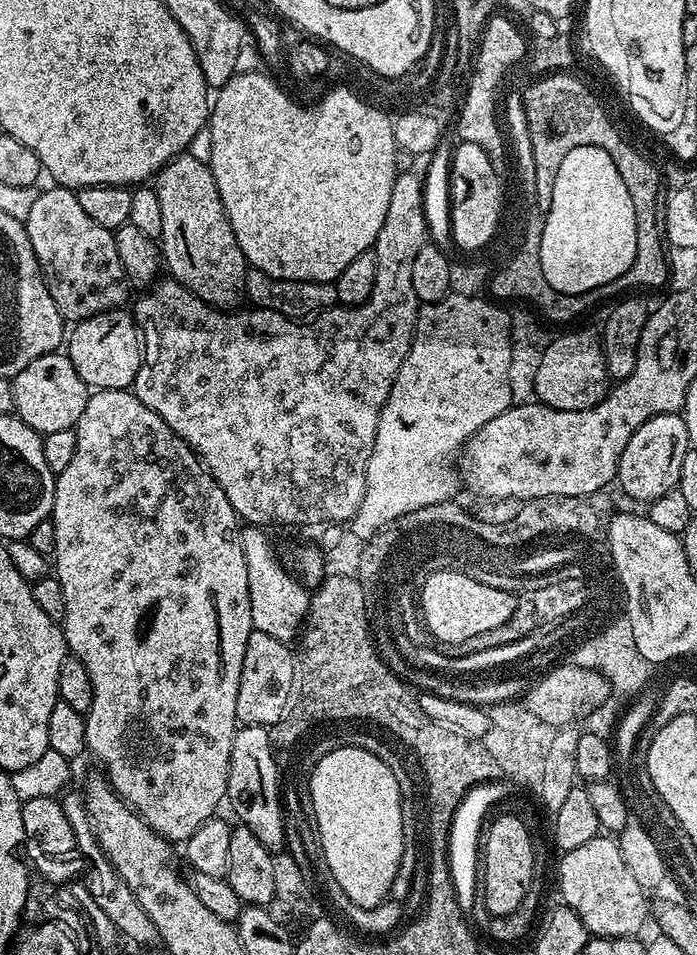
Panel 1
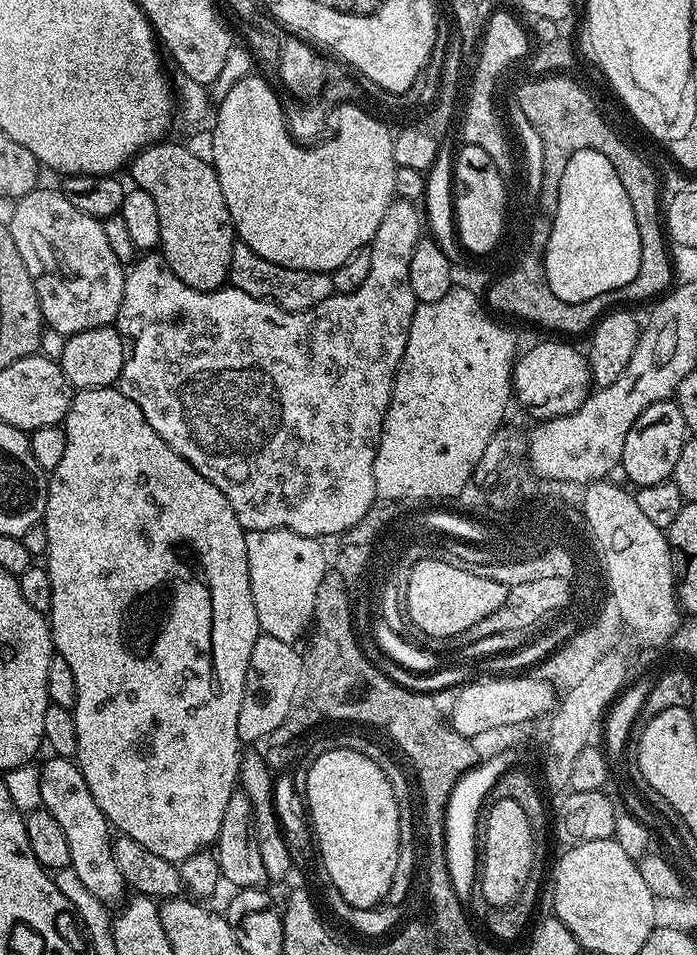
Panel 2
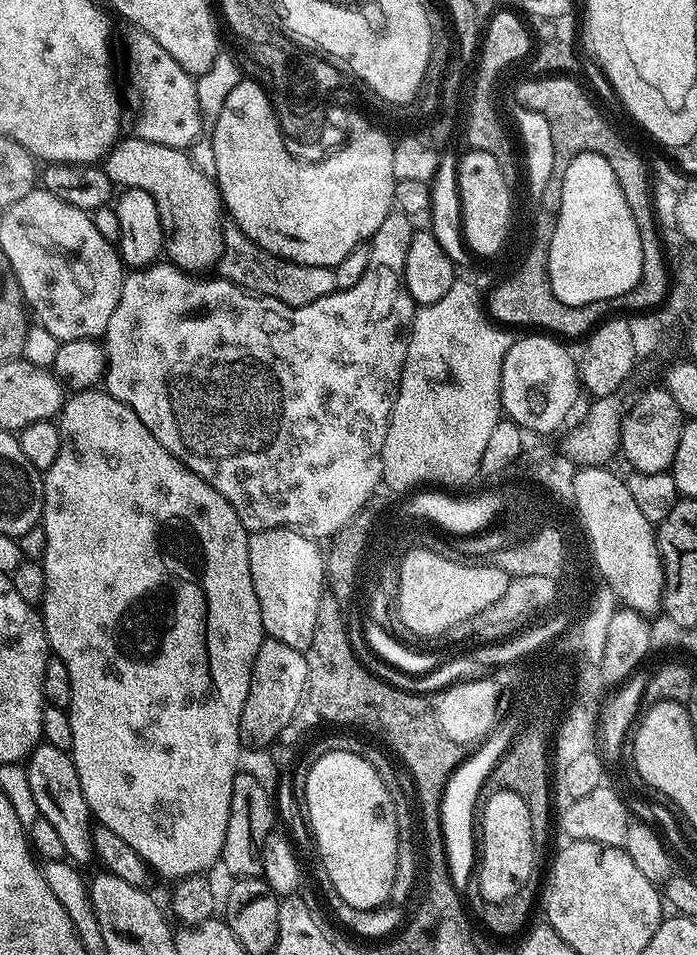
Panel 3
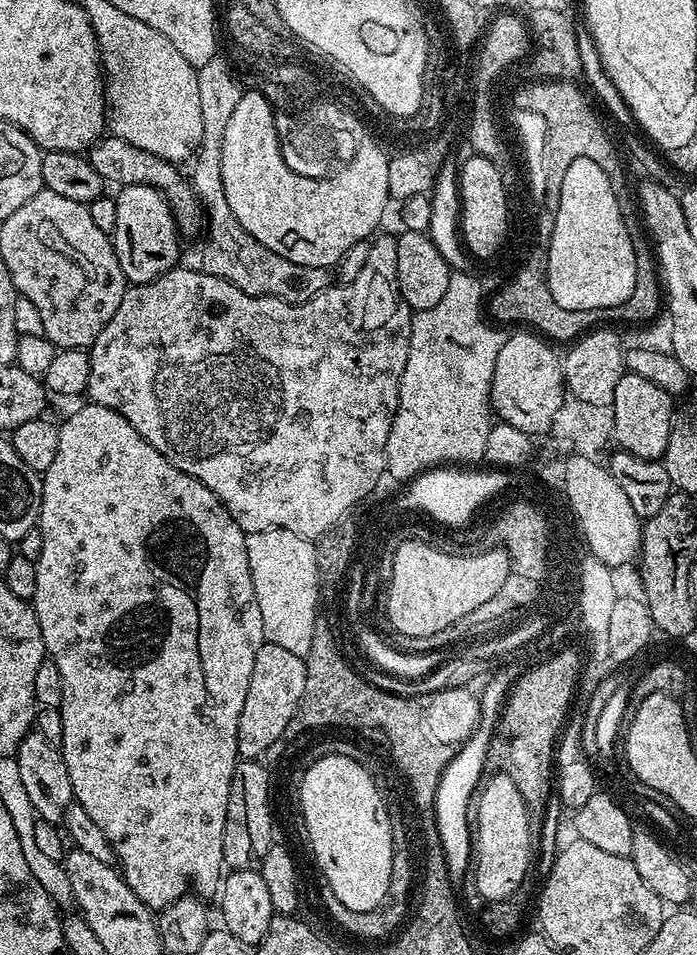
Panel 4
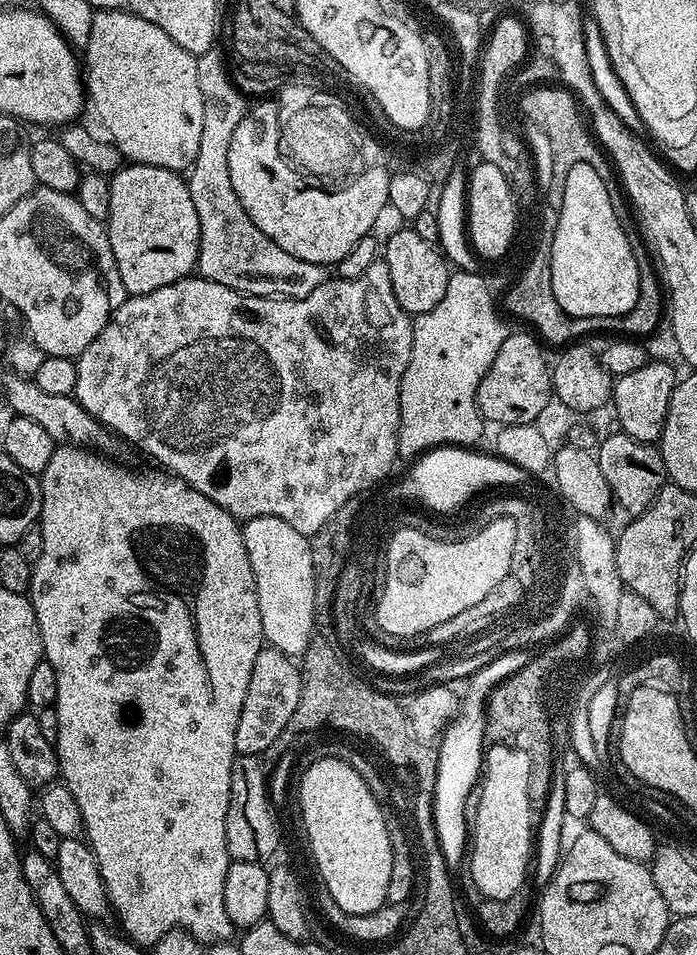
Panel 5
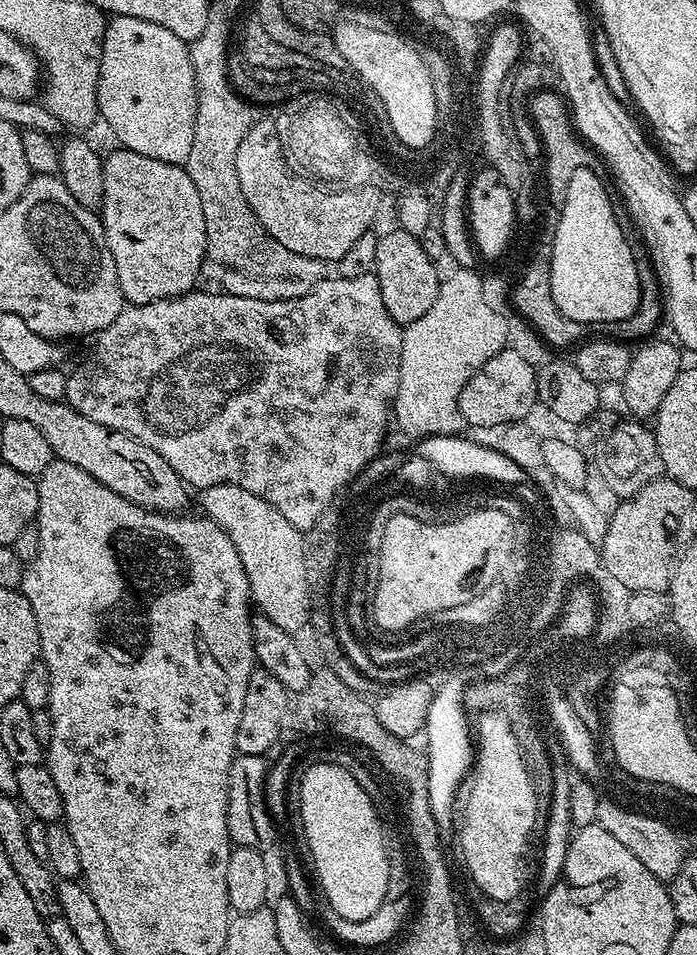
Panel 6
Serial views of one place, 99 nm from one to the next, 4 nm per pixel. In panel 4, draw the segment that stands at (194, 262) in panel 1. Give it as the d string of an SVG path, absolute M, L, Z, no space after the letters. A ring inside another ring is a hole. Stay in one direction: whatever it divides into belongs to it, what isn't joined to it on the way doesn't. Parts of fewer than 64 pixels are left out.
M108 134L96 141L86 152L88 160L98 170L98 174L109 185L123 186L126 184L141 184L157 188L158 191L168 201L170 210L176 219L176 226L180 229L181 237L188 236L199 237L206 228L206 213L204 205L200 203L200 197L196 195L192 188L191 179L179 172L181 170L175 163L167 161L166 158L160 158L156 154L150 154L147 150L138 149L130 142L122 138Z

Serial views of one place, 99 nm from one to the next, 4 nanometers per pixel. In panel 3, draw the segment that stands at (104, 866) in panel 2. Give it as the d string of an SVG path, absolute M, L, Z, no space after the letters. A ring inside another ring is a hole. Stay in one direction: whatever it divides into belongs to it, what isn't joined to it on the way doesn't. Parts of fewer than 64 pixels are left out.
M43 742L37 744L26 761L26 778L30 778L30 791L33 792L34 802L38 805L40 819L50 822L50 826L58 830L67 859L72 862L92 860L94 853L90 813L71 755L58 750L58 746L50 746Z

